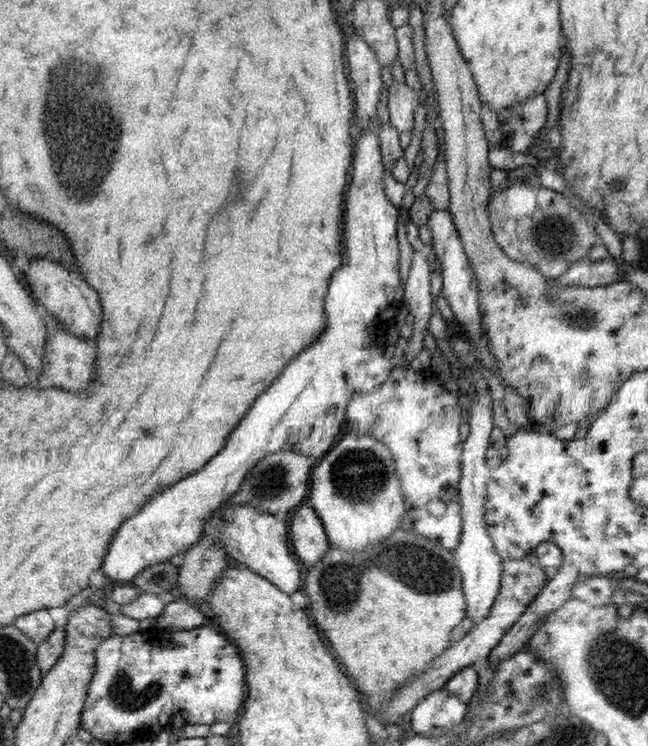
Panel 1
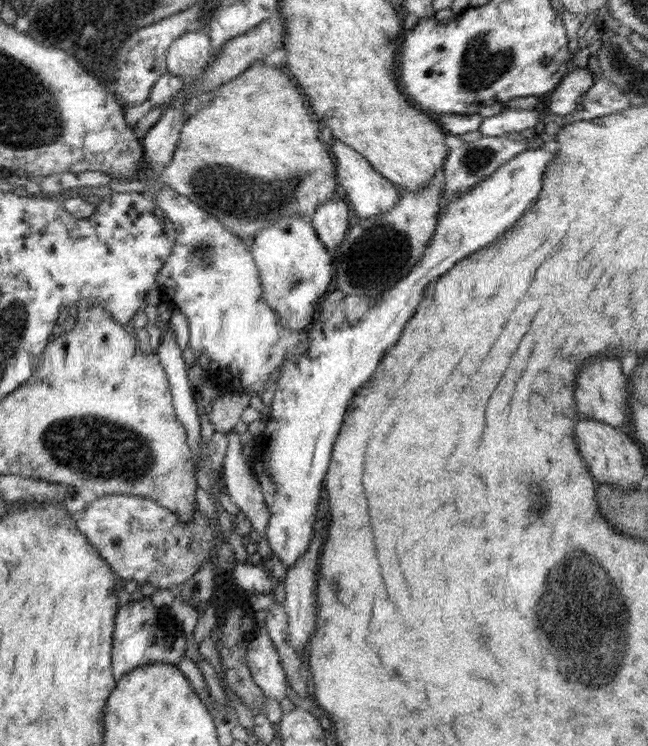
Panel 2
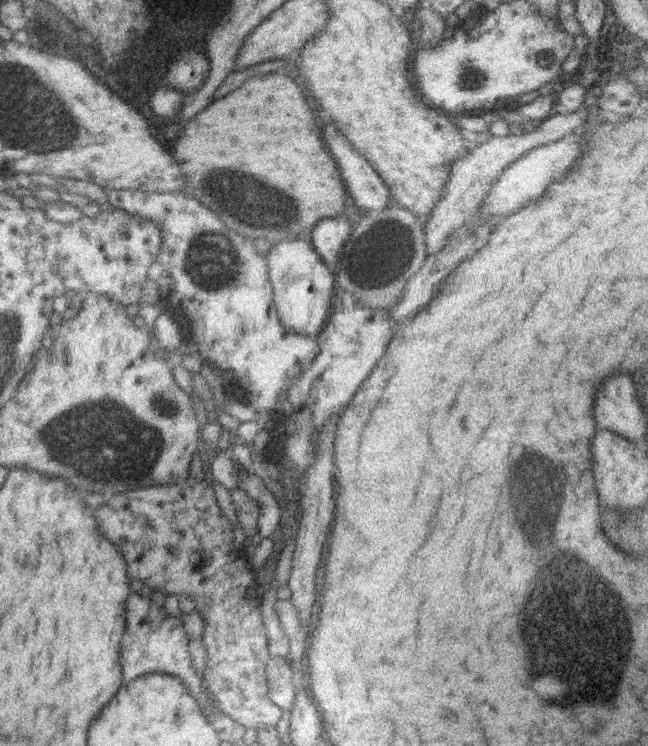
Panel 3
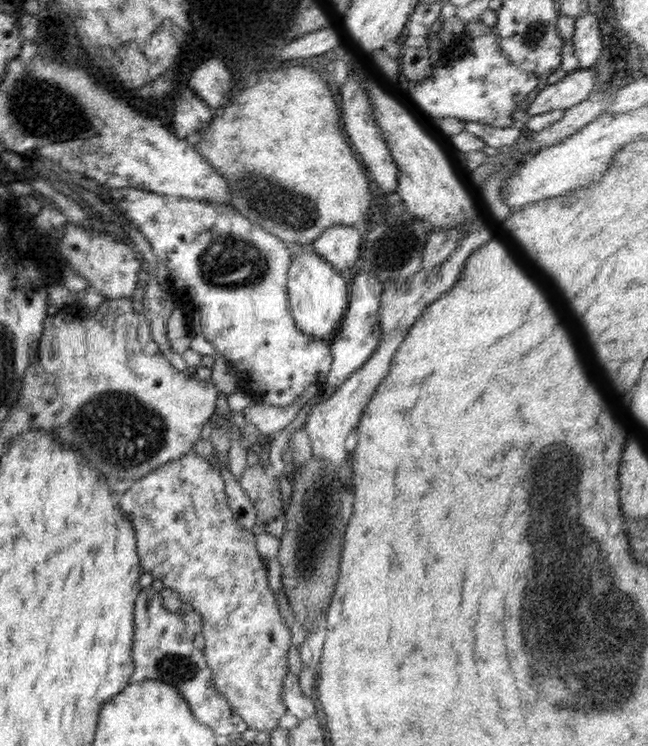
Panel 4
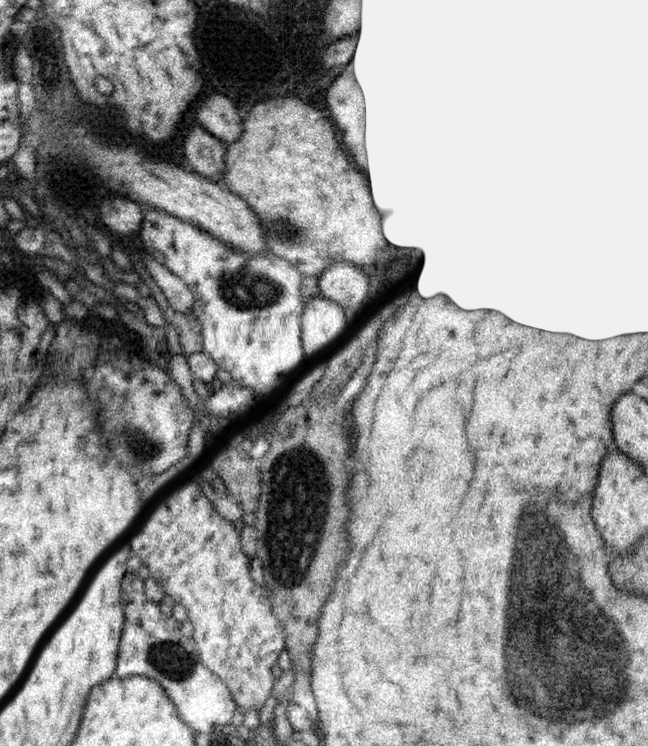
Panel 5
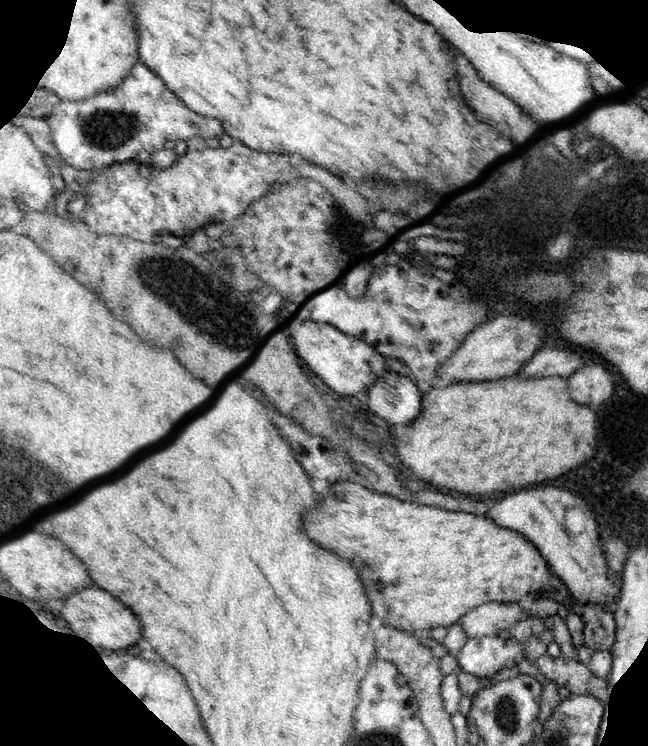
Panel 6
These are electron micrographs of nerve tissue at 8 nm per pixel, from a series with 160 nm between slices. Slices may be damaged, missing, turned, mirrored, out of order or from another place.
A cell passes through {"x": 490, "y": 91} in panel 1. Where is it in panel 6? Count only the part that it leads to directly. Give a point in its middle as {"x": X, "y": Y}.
{"x": 73, "y": 35}

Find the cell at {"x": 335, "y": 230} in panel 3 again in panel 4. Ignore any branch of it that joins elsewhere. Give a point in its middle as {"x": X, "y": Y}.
{"x": 339, "y": 246}

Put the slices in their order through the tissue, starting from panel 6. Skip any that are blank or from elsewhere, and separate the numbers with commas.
6, 5, 4, 3, 2, 1

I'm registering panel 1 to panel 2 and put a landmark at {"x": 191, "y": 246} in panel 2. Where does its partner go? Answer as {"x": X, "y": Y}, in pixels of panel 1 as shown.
{"x": 449, "y": 508}

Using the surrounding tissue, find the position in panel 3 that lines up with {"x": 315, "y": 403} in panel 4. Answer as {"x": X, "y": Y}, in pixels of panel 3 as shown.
{"x": 307, "y": 409}

